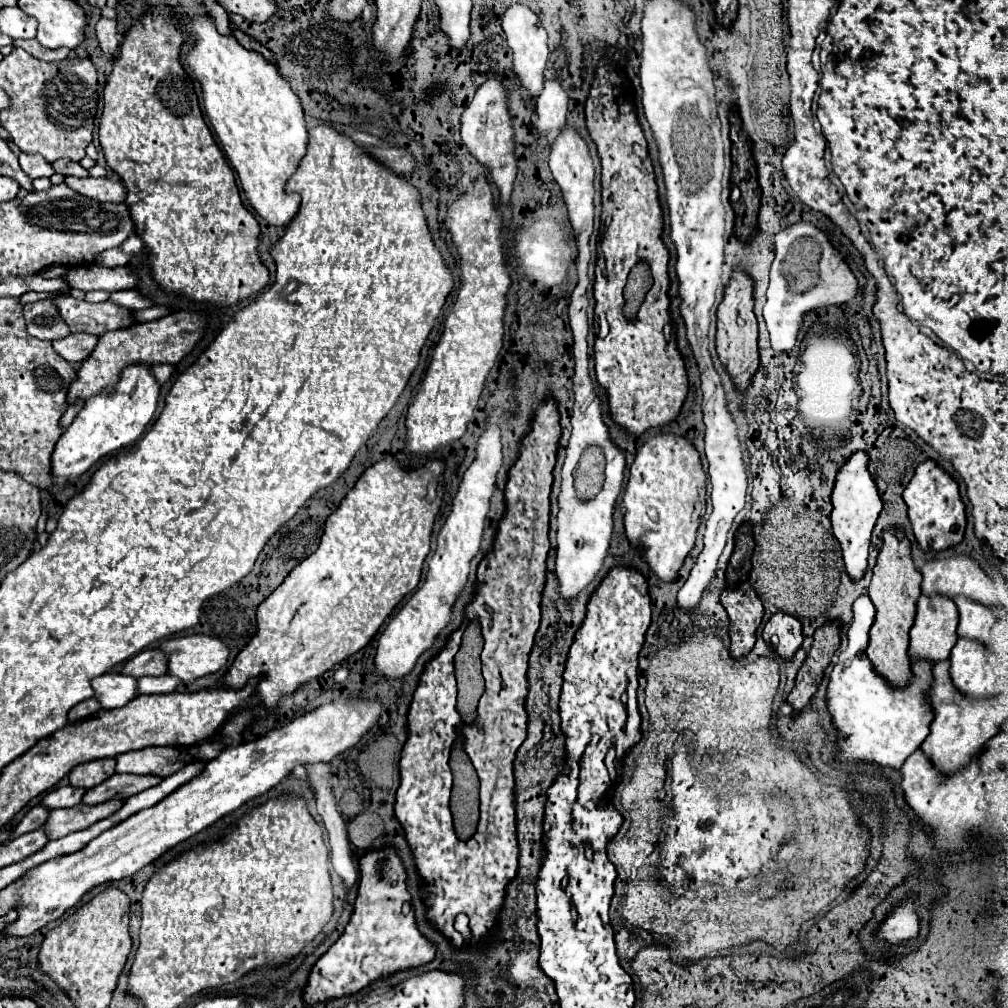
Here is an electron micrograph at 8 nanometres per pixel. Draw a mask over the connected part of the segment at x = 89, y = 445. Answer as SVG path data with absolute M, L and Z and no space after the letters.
M131 364L123 368L119 382L111 390L103 390L101 394L89 398L73 424L59 438L53 452L53 478L67 478L73 482L105 454L135 444L157 410L159 390L161 386L153 376L151 366Z

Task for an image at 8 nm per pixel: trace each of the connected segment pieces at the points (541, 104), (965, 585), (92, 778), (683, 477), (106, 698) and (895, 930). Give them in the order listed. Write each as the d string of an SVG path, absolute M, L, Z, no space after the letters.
M555 78L545 80L545 86L537 96L537 108L533 118L533 124L539 130L539 134L547 134L549 130L563 128L567 106L569 106L567 90Z
M949 554L949 556L939 556L939 558L933 558L933 560L927 560L921 568L921 574L923 574L923 582L921 582L921 590L925 594L935 594L935 592L943 592L945 596L951 596L955 598L957 594L963 594L963 596L969 596L977 602L983 602L983 604L999 604L997 596L995 596L995 588L993 588L993 580L985 574L985 570L981 568L981 564L969 556L963 556L963 554Z
M103 758L103 760L93 760L75 766L69 774L69 782L71 786L83 786L89 790L105 782L113 774L115 774L115 758Z
M671 432L651 436L637 450L637 458L629 470L629 480L623 494L625 530L631 544L643 548L643 556L651 570L663 582L671 582L683 560L695 546L697 528L705 514L707 486L701 456L695 446Z
M107 672L97 676L93 680L93 688L95 698L101 702L103 708L125 706L137 696L137 680L119 672Z
M911 900L903 902L895 908L895 912L881 924L877 938L887 940L889 944L909 942L919 934L919 918L915 914L915 906Z

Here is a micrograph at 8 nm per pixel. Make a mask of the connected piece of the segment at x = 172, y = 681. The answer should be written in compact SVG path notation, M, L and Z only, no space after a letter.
M173 674L163 676L143 676L139 678L139 694L167 694L175 692L181 680Z

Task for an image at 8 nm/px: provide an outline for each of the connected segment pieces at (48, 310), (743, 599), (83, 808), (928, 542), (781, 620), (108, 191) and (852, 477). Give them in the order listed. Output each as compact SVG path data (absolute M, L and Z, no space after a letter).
M41 300L35 304L25 304L25 322L27 322L27 332L39 340L61 340L65 338L71 330L63 316L59 314L57 306L51 300Z
M741 584L737 588L725 588L721 594L721 604L729 614L731 632L731 656L741 658L751 652L755 644L755 630L763 618L763 602L751 588L751 584Z
M113 798L113 800L101 802L101 804L95 804L95 806L77 804L77 806L71 806L71 808L51 810L51 816L49 816L49 820L45 822L43 828L45 828L47 836L51 836L51 840L53 838L61 838L61 836L67 836L71 832L85 830L87 826L111 816L123 804L125 804L125 800Z
M925 460L915 468L903 498L909 508L909 520L913 524L915 538L923 550L945 550L961 542L965 532L965 504L959 494L959 484L943 468L939 468L937 462Z
M777 612L771 616L771 620L767 622L765 630L763 630L763 638L771 640L771 636L777 636L777 654L783 660L791 660L793 654L797 652L797 648L803 644L803 628L801 622L795 620L795 616L785 614L785 612Z
M67 178L65 180L69 188L73 188L75 192L99 200L99 202L125 202L127 196L127 188L119 178Z
M861 450L853 452L847 458L847 462L839 468L837 478L835 478L835 488L833 488L833 512L831 512L833 534L841 544L845 568L853 580L859 580L863 576L863 572L867 570L871 532L873 532L877 516L883 508L883 500L879 496L877 484L875 484L873 476L869 474L867 466L869 466L867 452L861 452Z

